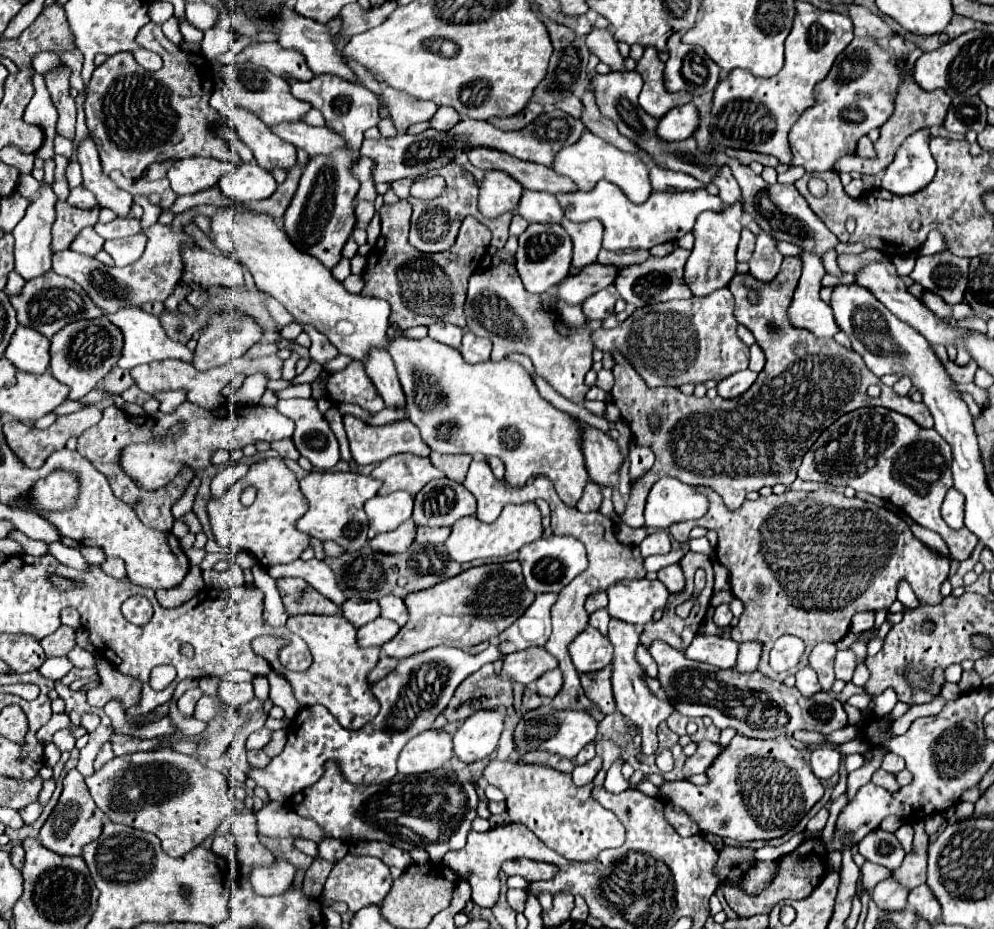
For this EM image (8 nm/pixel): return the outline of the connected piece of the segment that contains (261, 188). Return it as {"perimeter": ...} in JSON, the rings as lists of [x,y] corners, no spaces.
{"perimeter":[[[242,164],[238,166],[232,174],[226,174],[218,182],[222,194],[240,204],[240,202],[250,202],[250,200],[266,200],[274,194],[276,190],[276,180],[268,170],[262,170],[258,164]]]}

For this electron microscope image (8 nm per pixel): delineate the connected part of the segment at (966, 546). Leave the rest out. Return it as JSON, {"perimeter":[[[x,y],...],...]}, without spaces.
{"perimeter":[[[866,408],[862,410],[862,414],[868,414],[870,418],[870,436],[878,436],[878,454],[874,454],[876,460],[872,468],[868,468],[860,476],[850,476],[850,486],[854,490],[862,490],[892,502],[916,524],[938,532],[948,544],[950,556],[954,560],[962,562],[970,558],[978,544],[978,538],[974,538],[974,534],[970,534],[970,530],[966,528],[950,530],[940,516],[942,500],[954,486],[950,472],[952,452],[948,442],[944,442],[944,438],[936,430],[920,428],[914,420],[886,408]]]}

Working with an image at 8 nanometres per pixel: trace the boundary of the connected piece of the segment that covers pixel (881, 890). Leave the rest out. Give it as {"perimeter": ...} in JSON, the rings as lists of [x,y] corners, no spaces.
{"perimeter":[[[894,876],[878,882],[876,888],[872,890],[872,900],[882,910],[902,910],[906,908],[906,898],[908,888],[904,888],[898,880],[894,880]]]}

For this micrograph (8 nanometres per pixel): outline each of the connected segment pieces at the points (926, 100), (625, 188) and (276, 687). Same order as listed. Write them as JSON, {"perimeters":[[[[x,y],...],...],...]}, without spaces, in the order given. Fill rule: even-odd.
{"perimeters":[[[[902,78],[902,84],[900,84],[898,94],[896,94],[894,114],[882,126],[880,138],[874,142],[876,158],[862,158],[862,160],[859,160],[855,155],[846,155],[834,164],[834,170],[836,172],[852,172],[852,170],[856,170],[856,172],[862,172],[862,174],[878,174],[878,172],[882,172],[892,162],[894,152],[898,150],[898,146],[910,134],[914,134],[916,130],[922,130],[922,128],[932,128],[934,124],[942,126],[946,110],[950,108],[950,100],[952,98],[946,92],[926,92],[920,86],[916,86],[916,82],[912,82],[912,78]]],[[[584,132],[584,136],[576,144],[560,150],[554,160],[554,170],[558,174],[572,178],[580,190],[592,190],[600,180],[608,180],[616,184],[634,204],[642,204],[652,192],[648,164],[642,162],[640,158],[634,158],[634,154],[626,154],[618,150],[616,146],[594,136],[592,132]]],[[[270,672],[266,678],[270,682],[270,700],[274,702],[274,706],[280,706],[286,712],[288,720],[292,720],[302,708],[302,704],[296,700],[290,682],[276,672]]]]}

